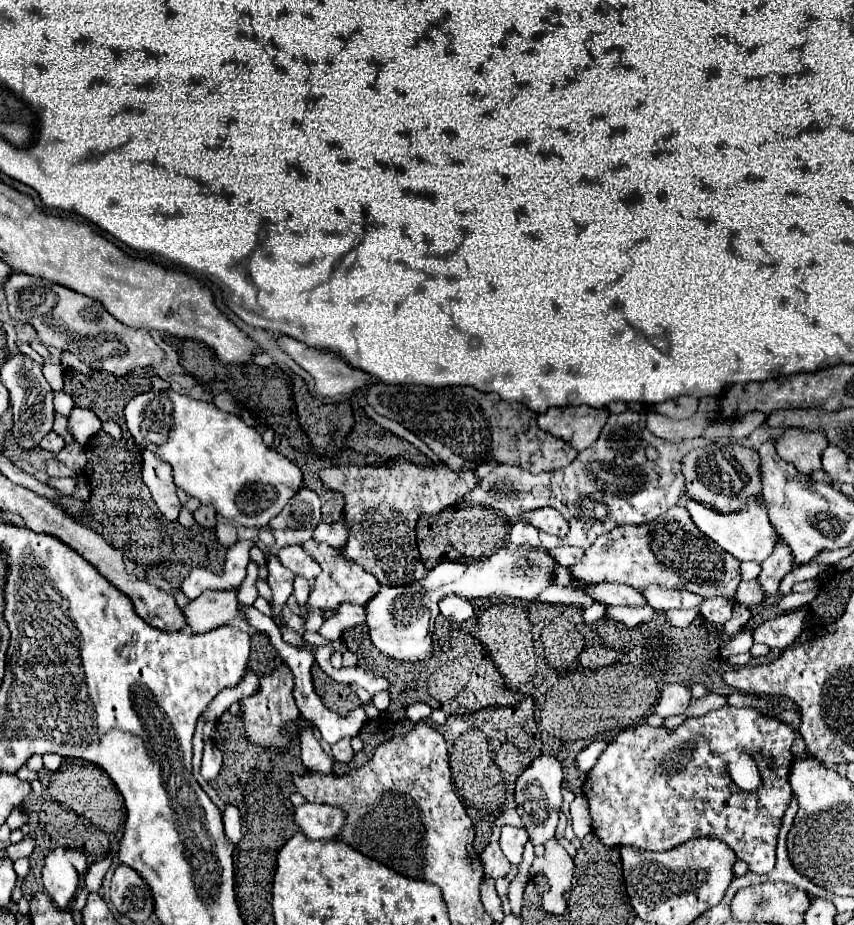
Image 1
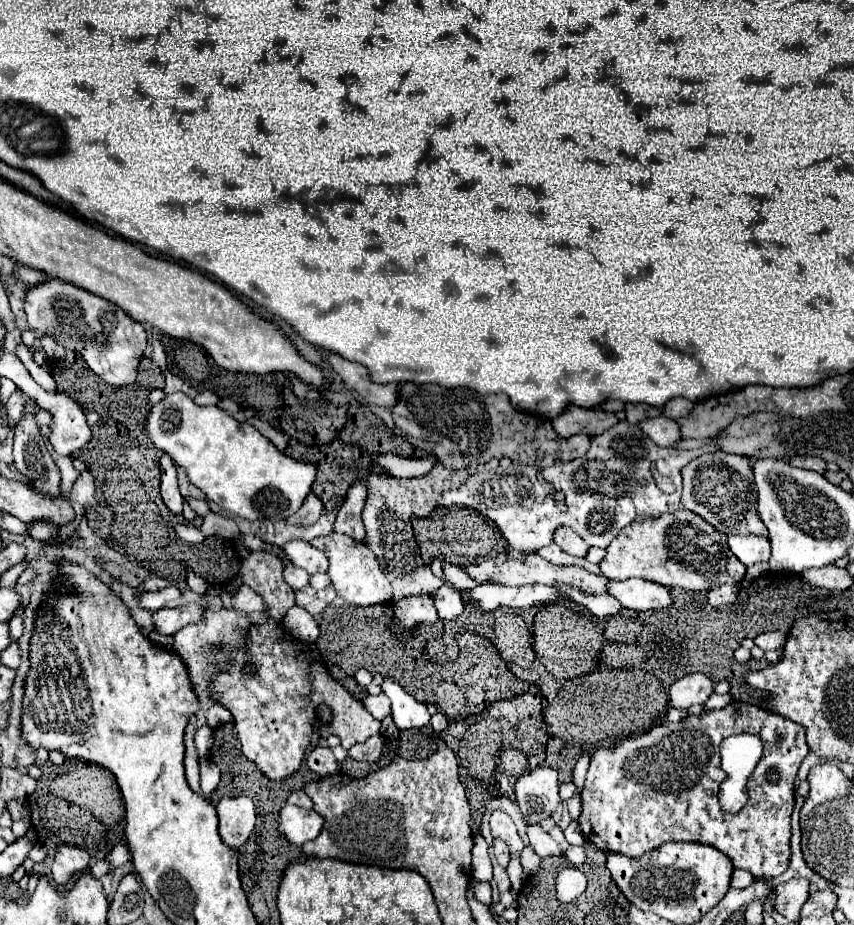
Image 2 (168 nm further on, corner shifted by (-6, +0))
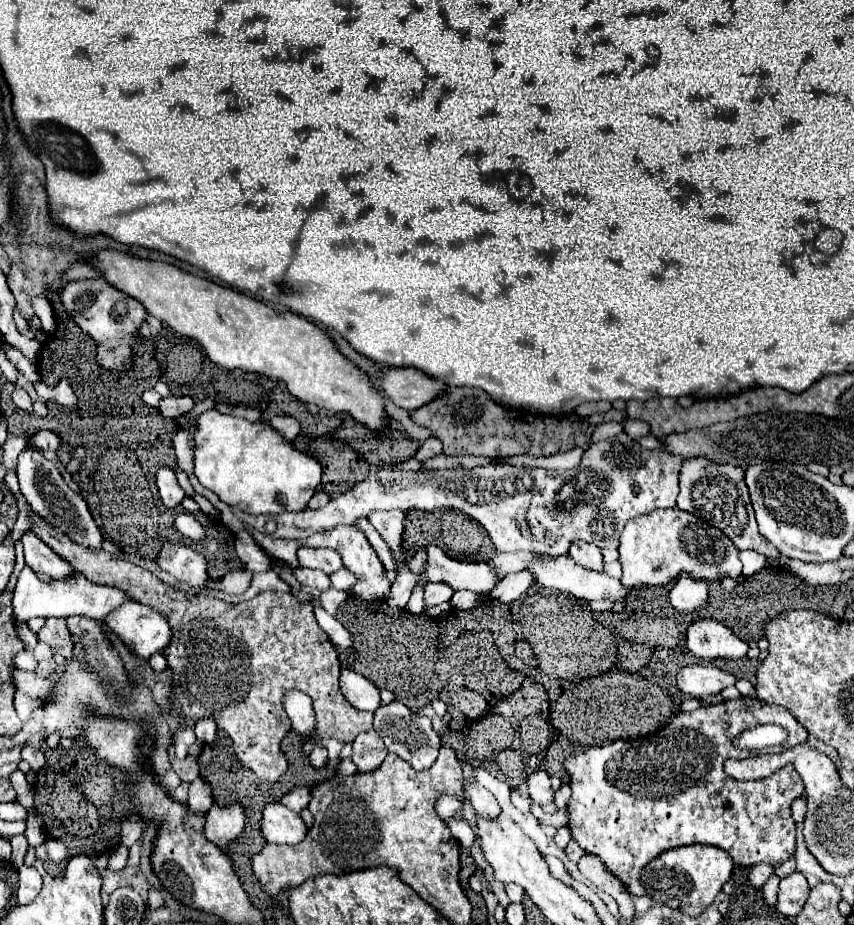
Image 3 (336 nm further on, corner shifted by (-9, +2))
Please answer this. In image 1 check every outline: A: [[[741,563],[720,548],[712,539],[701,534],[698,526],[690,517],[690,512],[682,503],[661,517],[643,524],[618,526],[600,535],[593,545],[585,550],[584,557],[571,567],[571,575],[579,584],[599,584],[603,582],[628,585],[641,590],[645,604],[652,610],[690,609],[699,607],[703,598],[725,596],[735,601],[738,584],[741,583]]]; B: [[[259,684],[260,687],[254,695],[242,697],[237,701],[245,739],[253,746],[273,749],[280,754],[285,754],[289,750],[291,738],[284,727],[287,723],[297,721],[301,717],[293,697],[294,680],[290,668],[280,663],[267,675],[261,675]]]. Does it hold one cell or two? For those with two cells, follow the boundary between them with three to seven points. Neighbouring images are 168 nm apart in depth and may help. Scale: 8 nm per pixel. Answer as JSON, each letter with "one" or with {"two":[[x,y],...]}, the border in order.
{"A":{"two":[[641,590],[647,584],[657,583],[669,588],[690,590],[702,598]]},"B":"one"}

